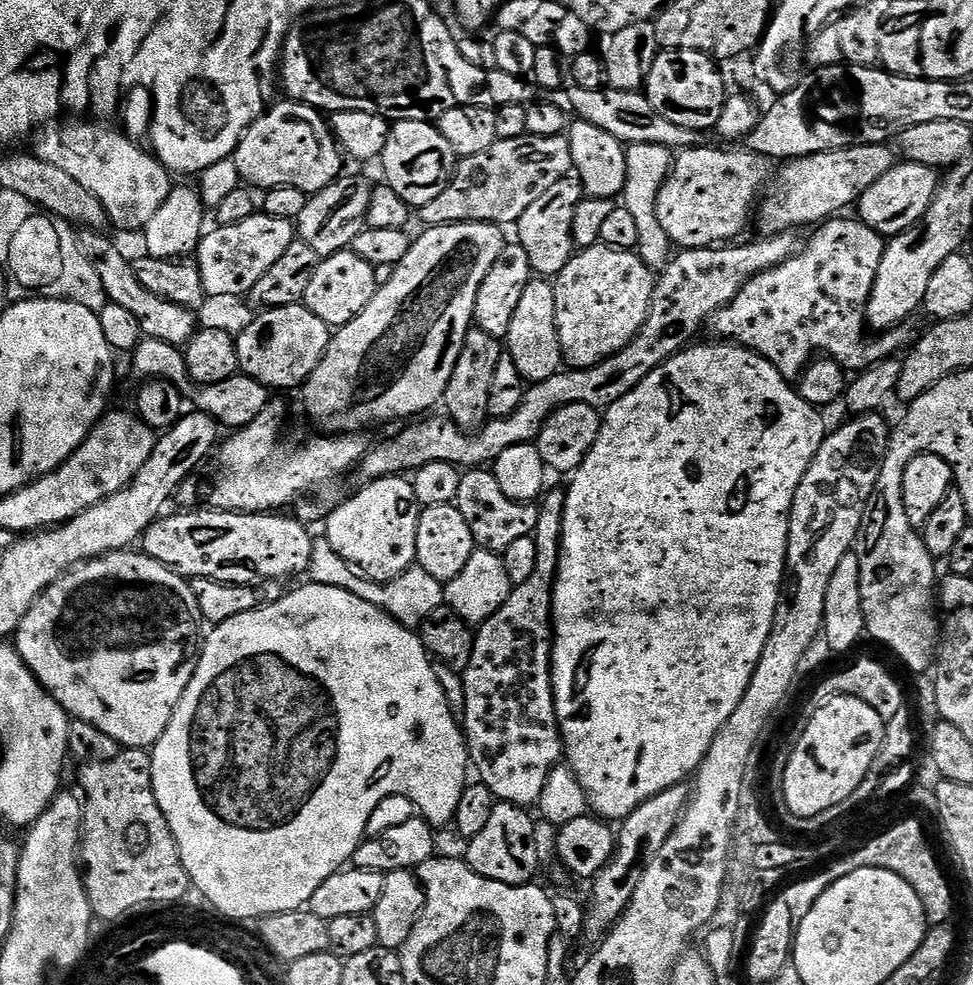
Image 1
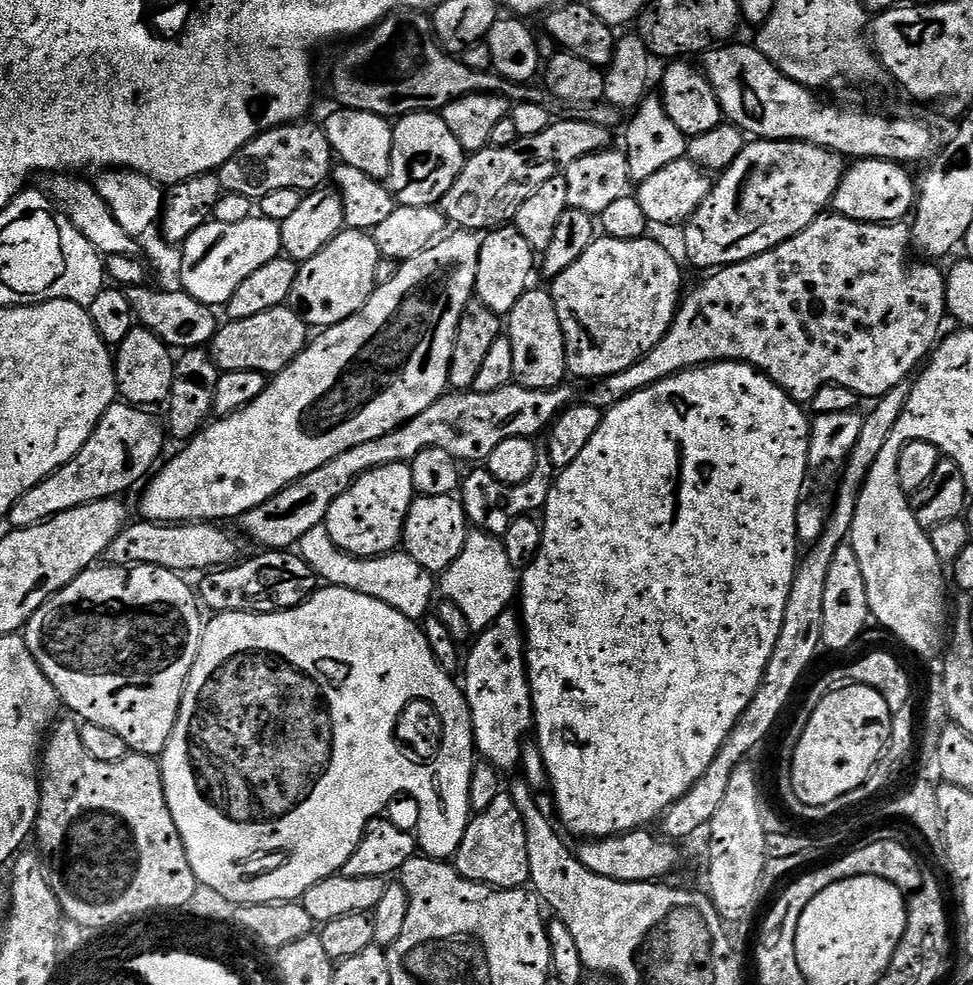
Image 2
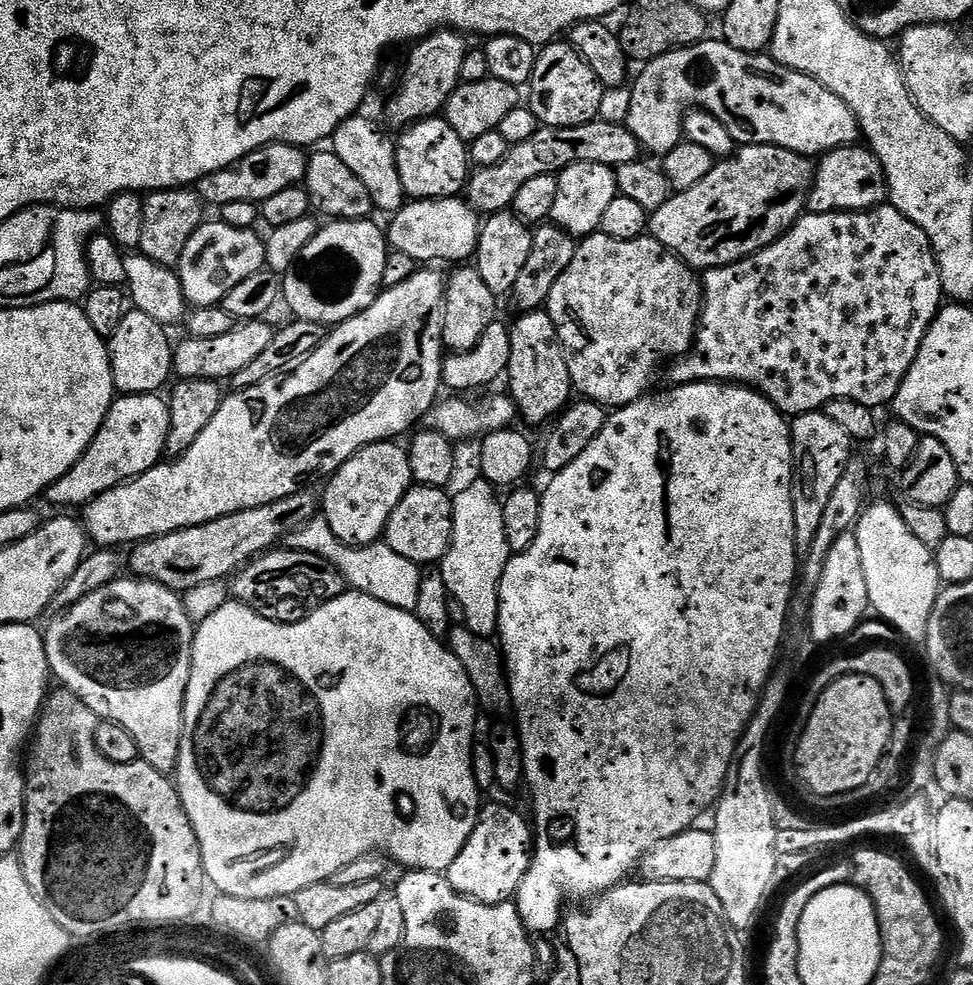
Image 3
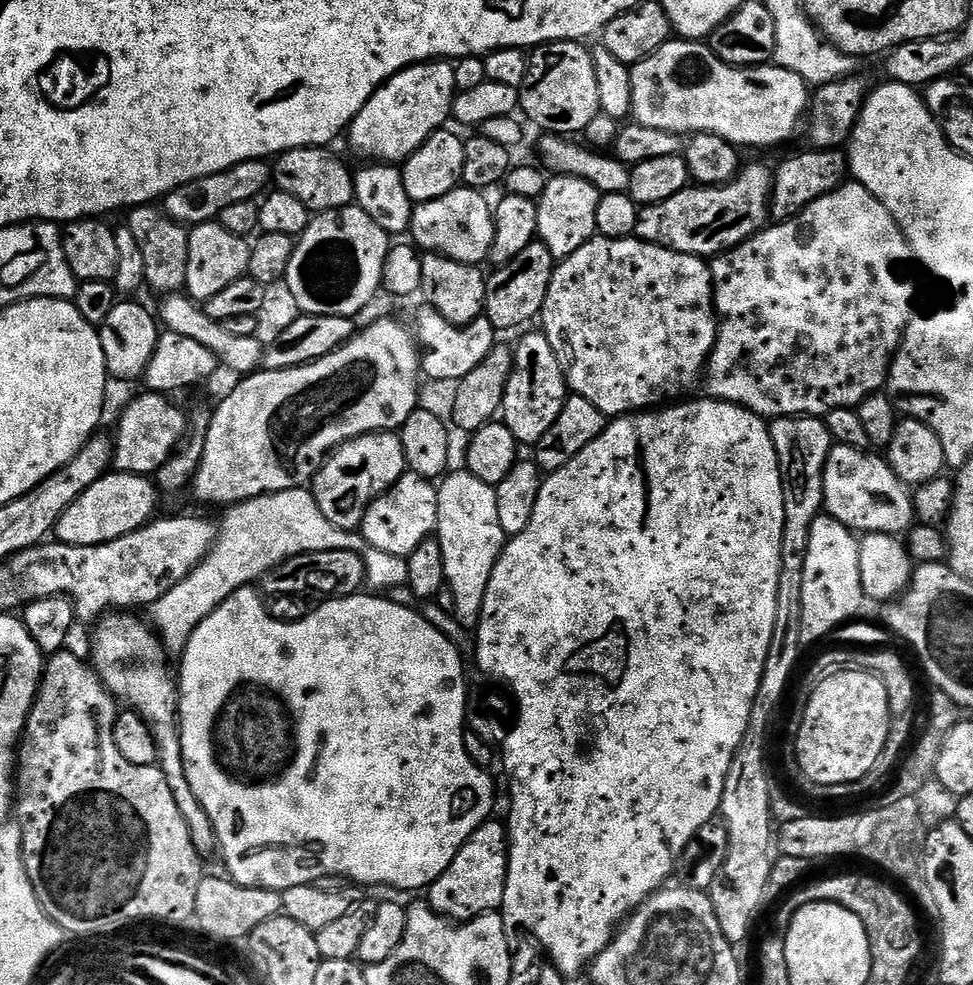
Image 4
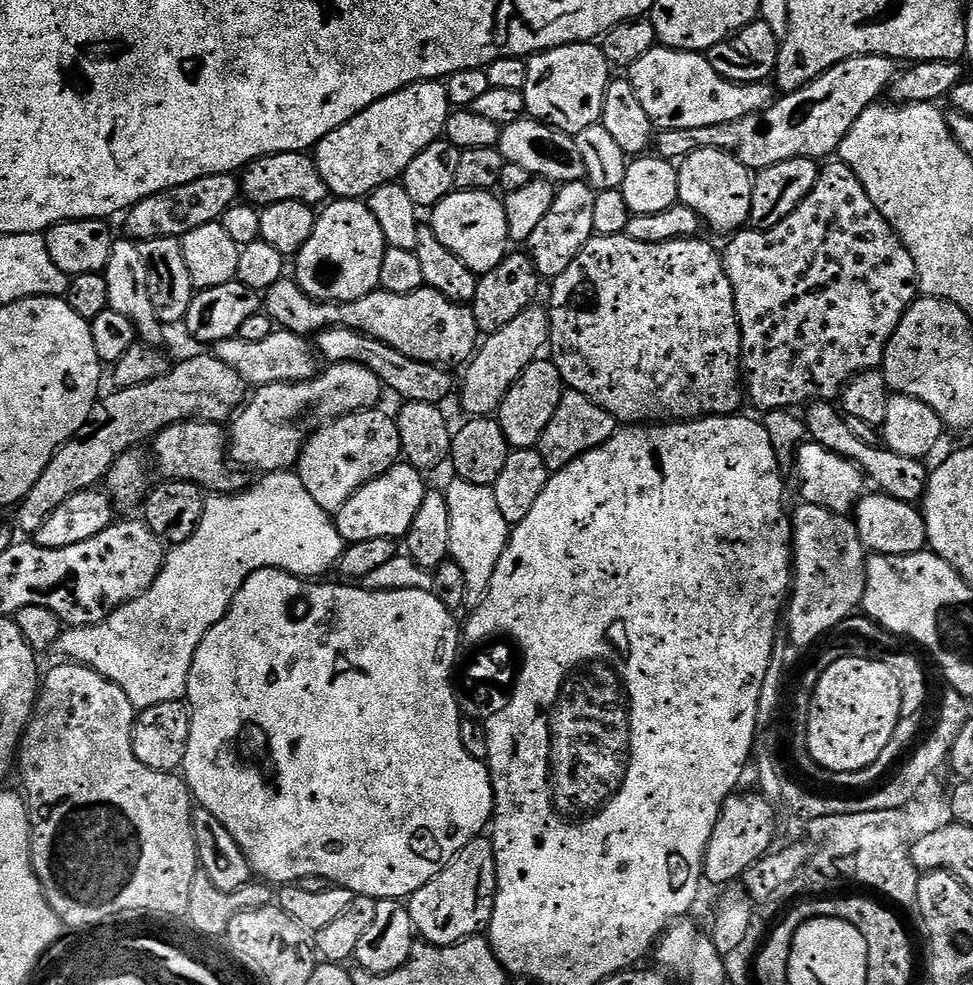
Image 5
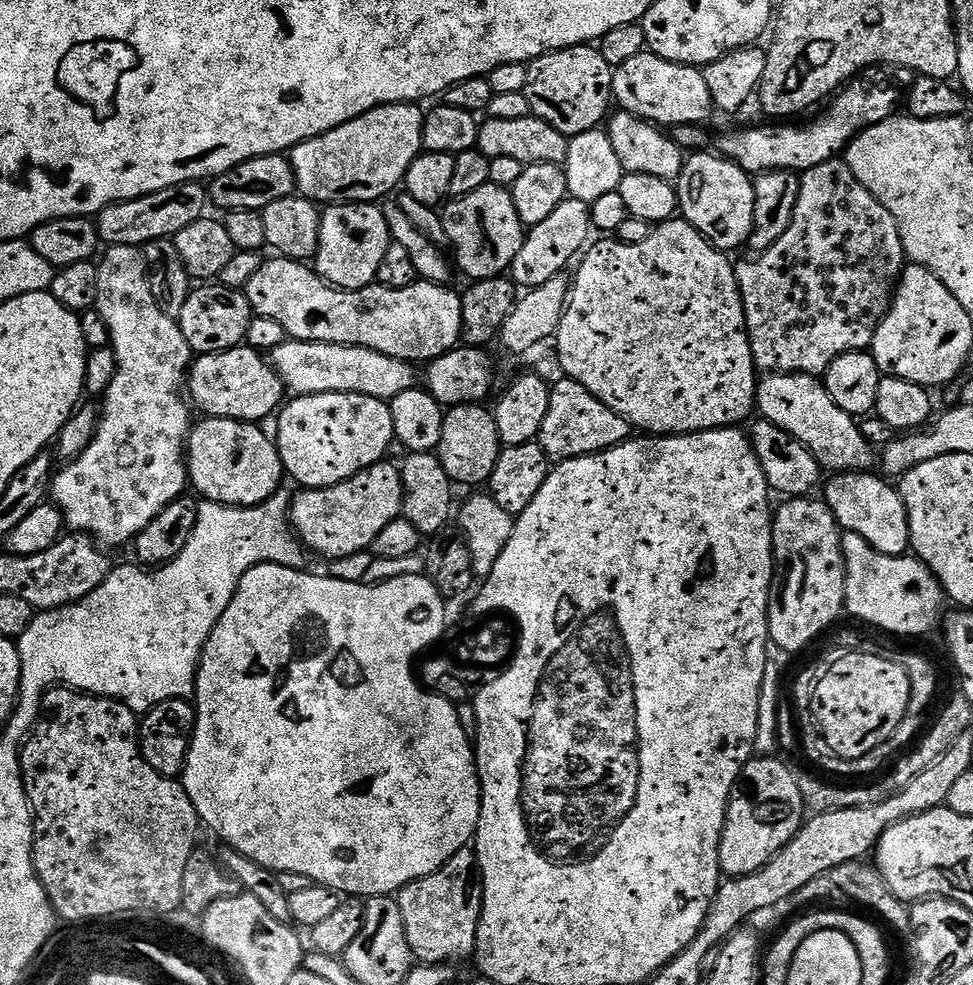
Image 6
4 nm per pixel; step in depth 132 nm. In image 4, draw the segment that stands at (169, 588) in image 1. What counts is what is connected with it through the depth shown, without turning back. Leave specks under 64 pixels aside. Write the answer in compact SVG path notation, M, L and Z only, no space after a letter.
M117 610L95 625L90 663L117 701L124 703L125 700L128 703L125 705L131 711L144 717L152 725L160 751L158 766L164 772L166 782L170 785L170 794L174 794L174 802L178 805L182 818L186 818L190 840L194 842L201 861L219 861L220 843L218 834L214 834L214 822L210 822L206 810L202 810L202 802L198 802L198 794L194 794L186 778L178 719L178 680L174 675L173 665L172 668L168 665L170 653L155 627L147 619L139 620L136 616L139 615L128 610Z

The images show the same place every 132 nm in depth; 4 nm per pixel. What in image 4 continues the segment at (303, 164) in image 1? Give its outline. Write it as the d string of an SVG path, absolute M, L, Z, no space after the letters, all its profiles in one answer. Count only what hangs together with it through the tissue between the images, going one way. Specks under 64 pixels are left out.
M247 160L238 166L230 166L230 170L222 170L218 174L199 176L196 180L178 186L173 192L163 197L164 213L174 218L179 224L195 226L219 221L222 210L226 210L237 202L256 200L269 191L272 184L272 169L264 160Z

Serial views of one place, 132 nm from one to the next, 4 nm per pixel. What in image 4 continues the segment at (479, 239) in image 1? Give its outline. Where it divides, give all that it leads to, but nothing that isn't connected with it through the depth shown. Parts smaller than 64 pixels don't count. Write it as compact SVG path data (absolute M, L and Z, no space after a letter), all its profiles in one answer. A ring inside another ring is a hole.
M376 320L373 322L369 328L361 327L357 331L356 335L352 339L346 341L338 350L334 350L334 354L326 354L326 358L318 358L314 362L309 364L303 364L297 368L291 368L290 370L278 370L277 372L265 372L263 370L257 370L251 374L245 375L244 380L220 405L215 405L213 414L212 414L212 424L208 428L208 437L206 438L206 446L204 447L204 453L202 454L202 462L200 463L200 469L196 475L196 481L192 483L192 492L194 496L197 496L204 504L224 504L223 506L231 506L233 504L241 504L246 502L250 498L258 498L259 496L265 496L266 494L274 494L275 492L281 492L282 490L294 490L295 488L308 488L312 483L312 479L320 472L320 467L324 465L324 461L340 447L341 444L345 444L347 440L353 440L359 436L365 436L371 432L390 432L393 430L398 430L406 422L406 418L410 418L410 414L415 412L419 402L420 402L420 389L422 385L422 369L420 366L420 349L416 343L416 337L414 335L413 329L408 328L404 324L399 324L396 320ZM109 471L98 478L73 504L58 518L54 536L61 544L70 546L98 546L122 538L157 515L156 507L162 497L155 483L148 476L136 476L133 472Z

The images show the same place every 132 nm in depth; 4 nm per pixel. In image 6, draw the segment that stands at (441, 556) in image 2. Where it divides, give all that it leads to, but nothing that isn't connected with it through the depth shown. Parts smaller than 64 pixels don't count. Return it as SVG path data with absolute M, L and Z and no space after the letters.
M381 462L354 474L346 482L329 488L305 488L290 500L290 519L300 543L309 553L328 560L344 560L347 556L367 553L374 538L382 534L390 522L401 519L404 511L404 483L397 465Z

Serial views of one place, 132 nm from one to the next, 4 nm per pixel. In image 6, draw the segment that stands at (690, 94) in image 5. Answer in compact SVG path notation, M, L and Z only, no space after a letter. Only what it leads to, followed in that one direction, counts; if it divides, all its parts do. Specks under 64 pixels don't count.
M647 50L622 62L622 66L613 71L612 94L623 111L657 126L703 125L704 119L714 112L710 86L706 86L706 78L699 67L675 64Z

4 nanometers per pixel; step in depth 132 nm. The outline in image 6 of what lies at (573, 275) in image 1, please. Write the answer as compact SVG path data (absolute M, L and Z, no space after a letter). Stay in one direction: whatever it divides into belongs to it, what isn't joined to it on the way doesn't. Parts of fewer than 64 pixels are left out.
M673 218L655 225L645 240L637 244L623 244L619 238L601 240L604 240L601 244L593 243L579 261L581 264L576 272L576 280L574 276L570 284L568 306L564 309L564 317L554 337L556 356L560 359L561 370L564 371L561 373L567 379L586 386L588 393L598 398L598 402L614 410L614 414L628 421L633 429L640 428L636 430L644 434L686 436L689 432L709 432L715 428L743 425L743 420L747 421L756 408L758 369L750 350L744 303L740 297L740 284L736 280L733 261L728 261L731 259L725 253L715 248L698 229L690 226L683 218Z

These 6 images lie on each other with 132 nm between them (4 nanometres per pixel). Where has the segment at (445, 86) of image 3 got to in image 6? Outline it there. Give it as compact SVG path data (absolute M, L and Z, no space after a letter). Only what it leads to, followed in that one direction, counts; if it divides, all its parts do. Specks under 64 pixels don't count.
M419 103L387 104L291 149L299 195L320 206L383 201L397 187L424 146L425 109Z

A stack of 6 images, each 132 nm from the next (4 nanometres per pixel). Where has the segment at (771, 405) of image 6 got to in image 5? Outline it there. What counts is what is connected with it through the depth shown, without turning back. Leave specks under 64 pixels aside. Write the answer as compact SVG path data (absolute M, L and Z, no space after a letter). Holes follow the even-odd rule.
M818 400L807 405L802 419L807 425L807 435L813 441L826 450L854 462L860 471L864 473L869 481L872 480L877 484L875 486L881 493L888 495L890 498L897 499L898 502L915 505L923 501L924 491L928 485L930 468L924 460L915 460L914 458L902 458L902 454L894 454L890 449L881 445L866 445L865 442L854 438L850 434L850 426L847 419L842 415L841 409L835 403L827 400ZM927 465L927 466L926 466Z

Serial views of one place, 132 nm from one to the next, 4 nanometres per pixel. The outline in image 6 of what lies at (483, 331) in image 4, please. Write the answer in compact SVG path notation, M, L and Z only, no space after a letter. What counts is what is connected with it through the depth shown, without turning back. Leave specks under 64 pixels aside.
M283 258L272 259L276 260L265 259L261 263L258 274L250 278L250 282L242 291L247 296L255 315L274 318L274 322L279 322L286 329L288 337L293 340L369 348L378 350L390 358L409 362L434 361L461 343L464 331L461 293L451 292L451 287L443 284L417 282L405 288L381 288L379 286L369 286L359 290L334 288L307 263Z

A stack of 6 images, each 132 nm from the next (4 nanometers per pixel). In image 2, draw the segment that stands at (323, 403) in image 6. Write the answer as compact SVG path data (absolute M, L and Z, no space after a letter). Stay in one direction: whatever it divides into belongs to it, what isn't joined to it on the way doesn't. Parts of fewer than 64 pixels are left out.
M408 464L378 466L364 472L338 498L326 514L322 527L343 552L352 556L384 556L401 547L404 538L404 523L412 501L417 495Z

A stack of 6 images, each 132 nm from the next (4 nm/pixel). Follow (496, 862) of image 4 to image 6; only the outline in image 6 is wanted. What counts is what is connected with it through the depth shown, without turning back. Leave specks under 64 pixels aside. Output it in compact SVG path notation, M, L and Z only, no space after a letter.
M471 847L454 854L454 858L450 858L434 874L401 888L398 899L402 910L402 922L406 922L406 942L410 942L413 957L421 965L448 966L453 963L451 960L464 960L467 956L469 959L475 953L480 915L484 909L484 876Z

